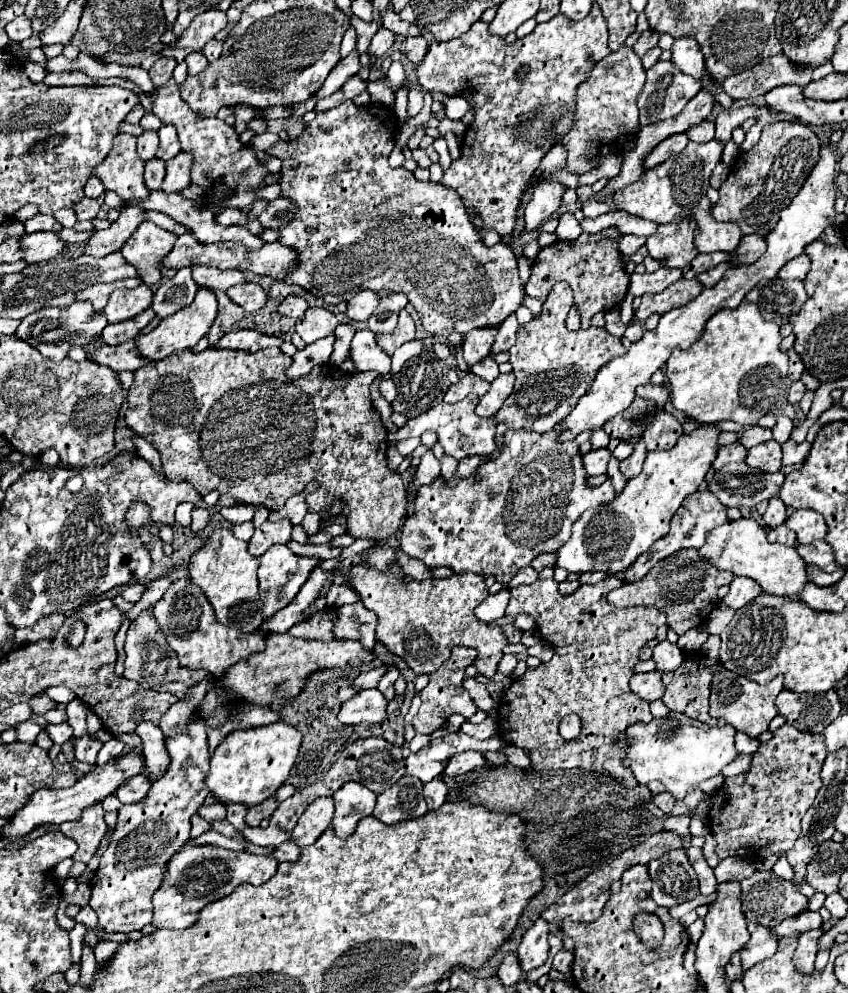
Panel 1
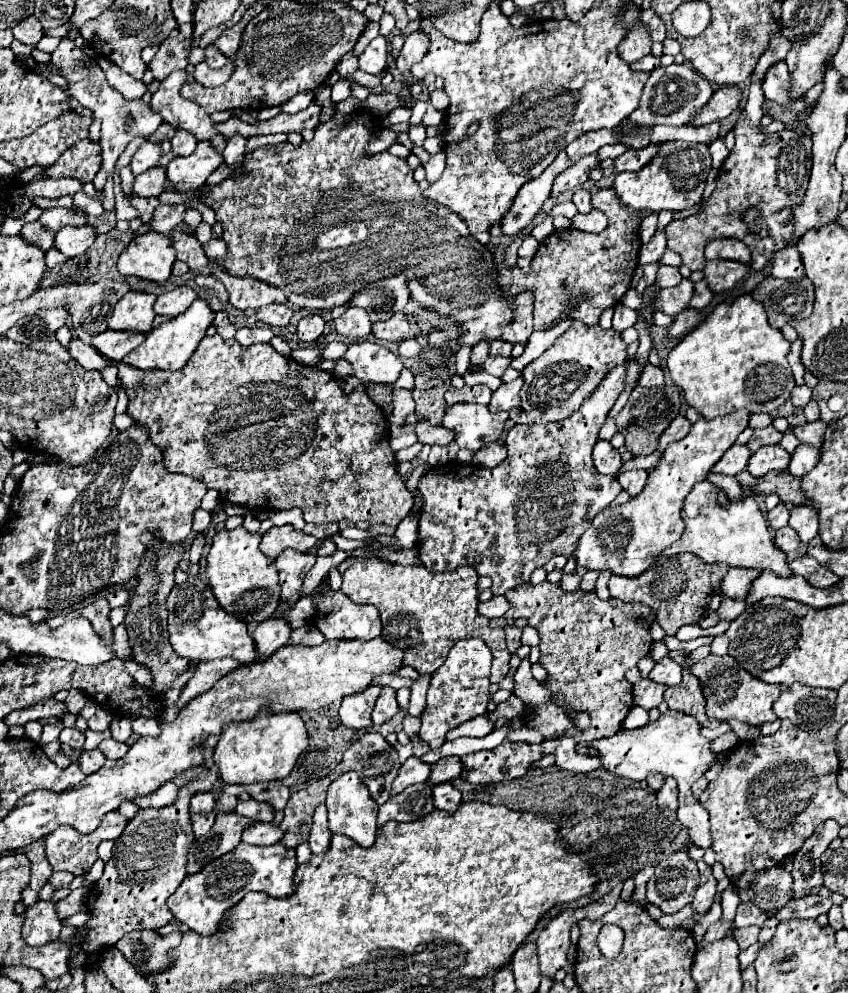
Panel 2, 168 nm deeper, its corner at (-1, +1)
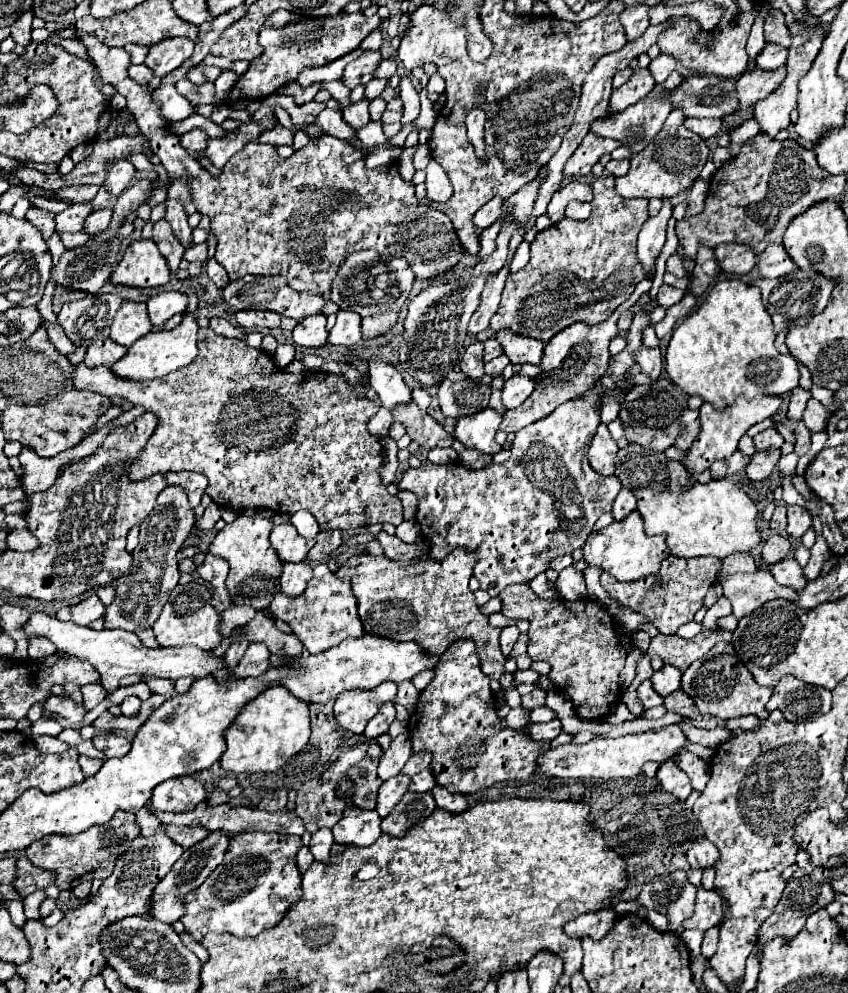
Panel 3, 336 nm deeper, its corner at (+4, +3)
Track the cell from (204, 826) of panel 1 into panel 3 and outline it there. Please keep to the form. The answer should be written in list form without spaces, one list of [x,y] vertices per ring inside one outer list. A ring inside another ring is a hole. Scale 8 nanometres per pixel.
[[[167,826],[167,836],[179,842],[183,848],[193,846],[195,842],[203,840],[207,834],[209,830],[203,826]]]

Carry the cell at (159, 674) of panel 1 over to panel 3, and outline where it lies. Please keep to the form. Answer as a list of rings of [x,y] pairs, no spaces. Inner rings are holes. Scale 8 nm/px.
[[[171,486],[163,490],[157,498],[155,510],[145,518],[141,524],[139,544],[133,550],[133,568],[121,578],[121,586],[117,586],[117,596],[111,606],[105,610],[105,626],[107,628],[121,628],[131,630],[139,636],[139,640],[147,648],[157,648],[157,640],[153,636],[151,622],[161,612],[163,604],[169,598],[169,592],[179,582],[179,564],[177,564],[177,552],[187,540],[191,528],[193,528],[193,510],[187,506],[187,496],[183,490]],[[145,618],[145,620],[143,620]]]

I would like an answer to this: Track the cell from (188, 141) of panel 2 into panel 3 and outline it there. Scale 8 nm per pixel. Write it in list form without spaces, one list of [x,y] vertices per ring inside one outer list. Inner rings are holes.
[[[191,130],[191,132],[183,134],[183,136],[179,138],[179,142],[181,142],[181,146],[183,146],[187,152],[197,154],[197,152],[201,152],[203,146],[207,144],[207,138],[209,138],[209,136],[205,136],[201,130]]]

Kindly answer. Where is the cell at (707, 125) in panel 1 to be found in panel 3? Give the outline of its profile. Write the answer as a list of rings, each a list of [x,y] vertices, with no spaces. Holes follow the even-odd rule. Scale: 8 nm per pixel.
[[[687,118],[685,128],[699,134],[703,140],[715,138],[721,132],[721,120],[719,118],[711,118],[711,120],[699,120],[699,118]]]

